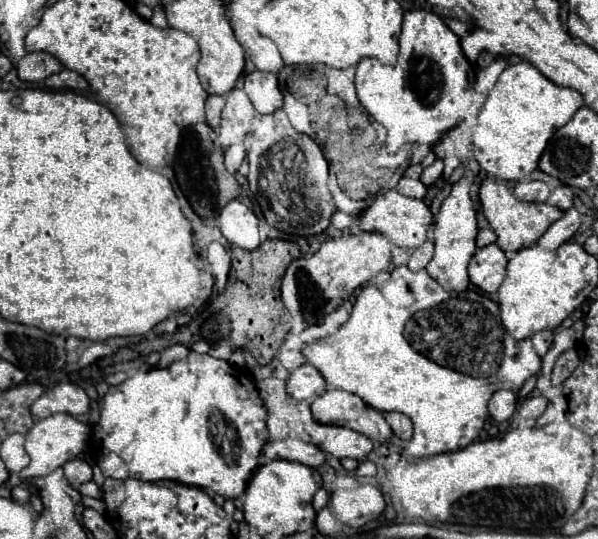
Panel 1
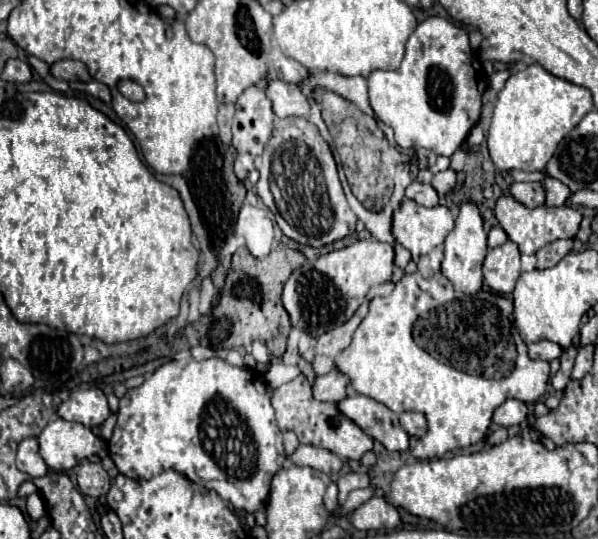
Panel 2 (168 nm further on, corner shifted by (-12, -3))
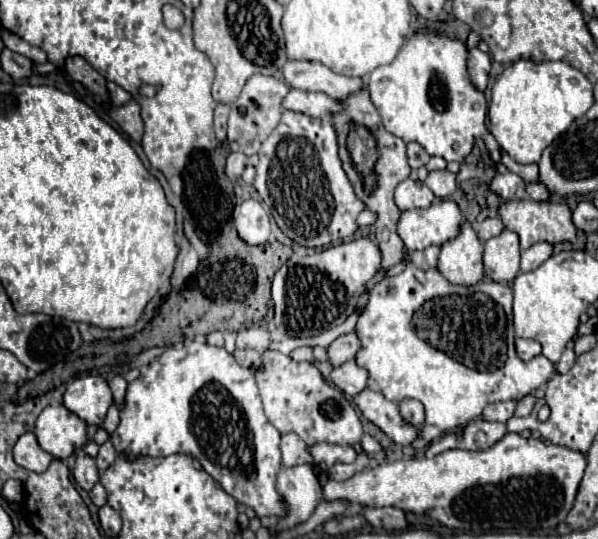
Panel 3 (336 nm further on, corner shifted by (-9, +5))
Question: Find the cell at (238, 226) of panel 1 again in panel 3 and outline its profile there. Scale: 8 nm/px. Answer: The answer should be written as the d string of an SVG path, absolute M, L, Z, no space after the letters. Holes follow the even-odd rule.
M249 198L235 212L235 228L247 244L265 244L269 238L269 216L257 200Z

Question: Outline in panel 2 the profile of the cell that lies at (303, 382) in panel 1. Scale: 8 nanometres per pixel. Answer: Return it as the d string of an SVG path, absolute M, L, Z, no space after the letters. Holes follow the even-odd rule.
M332 370L324 376L316 376L312 384L312 394L316 400L340 402L346 398L346 386L348 386L348 378L342 372Z

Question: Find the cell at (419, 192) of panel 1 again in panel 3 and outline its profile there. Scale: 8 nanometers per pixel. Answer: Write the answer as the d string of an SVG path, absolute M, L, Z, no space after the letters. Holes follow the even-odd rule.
M403 180L395 188L395 204L401 212L411 208L427 208L435 200L433 192L419 180Z

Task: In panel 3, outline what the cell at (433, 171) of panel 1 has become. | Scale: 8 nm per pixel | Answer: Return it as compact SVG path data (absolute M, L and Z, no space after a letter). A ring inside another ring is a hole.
M433 170L429 172L425 184L433 190L433 194L437 198L447 198L455 192L457 188L457 182L455 182L455 174L449 172L449 170Z

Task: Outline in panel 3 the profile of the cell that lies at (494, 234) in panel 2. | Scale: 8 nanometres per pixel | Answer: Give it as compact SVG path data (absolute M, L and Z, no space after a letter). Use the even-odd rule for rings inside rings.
M487 218L487 220L483 220L481 228L477 230L477 236L481 242L487 242L489 238L501 234L501 230L503 230L503 222L499 218Z

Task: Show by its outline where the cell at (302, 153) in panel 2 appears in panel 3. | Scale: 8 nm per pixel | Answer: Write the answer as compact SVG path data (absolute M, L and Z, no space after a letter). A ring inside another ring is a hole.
M285 110L277 128L269 134L259 150L259 166L253 184L263 198L263 202L271 208L271 216L275 218L277 226L285 236L293 242L307 246L307 248L325 248L335 244L337 240L345 240L355 234L357 230L357 216L365 208L355 196L355 190L341 166L339 160L339 144L337 132L329 118L311 118L307 114L299 114L293 110Z

